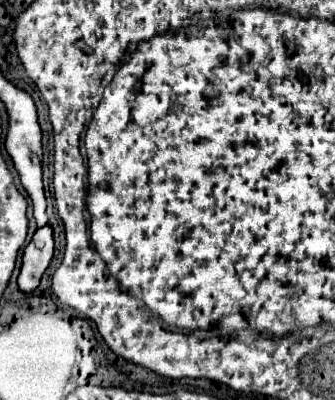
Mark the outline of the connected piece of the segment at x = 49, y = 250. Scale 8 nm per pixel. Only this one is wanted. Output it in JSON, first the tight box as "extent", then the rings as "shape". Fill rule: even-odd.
{"extent":[17,224,53,292],"shape":[[[47,224],[37,228],[33,240],[23,250],[23,266],[17,280],[21,292],[33,292],[39,286],[39,280],[47,270],[51,258],[53,258],[53,228]]]}

